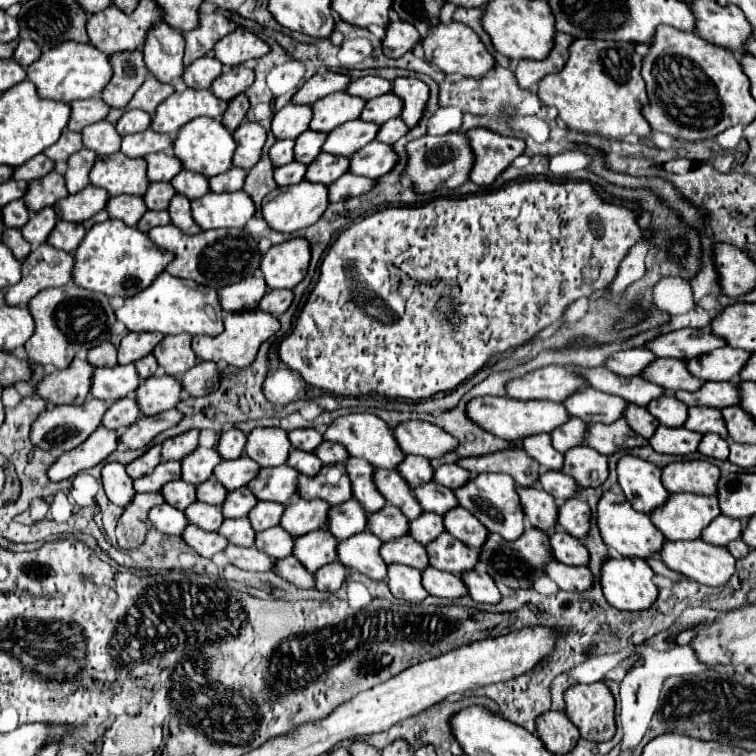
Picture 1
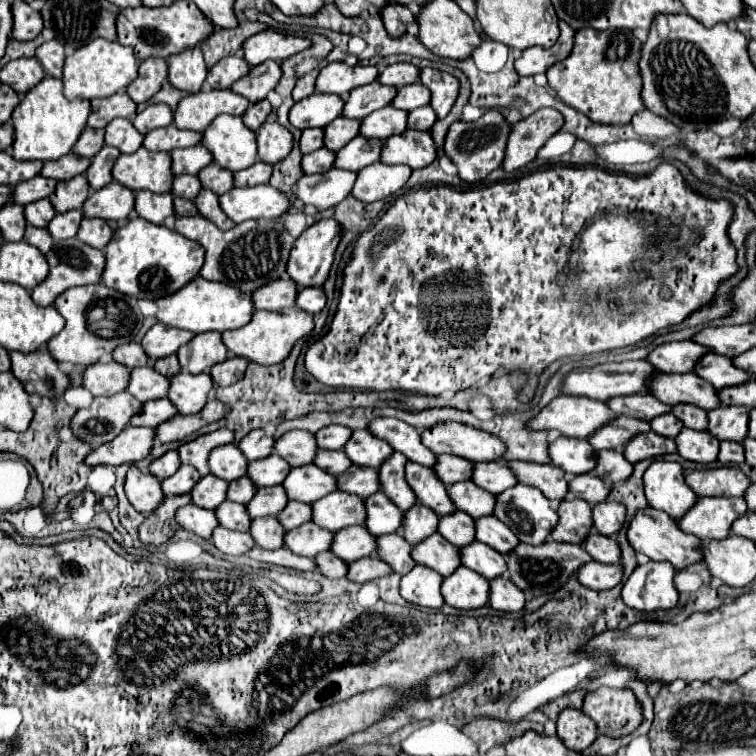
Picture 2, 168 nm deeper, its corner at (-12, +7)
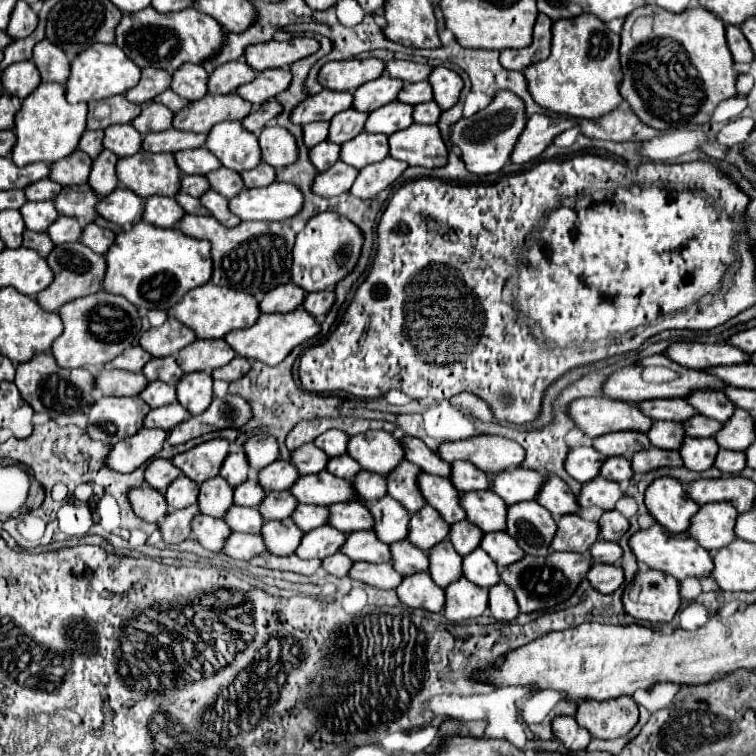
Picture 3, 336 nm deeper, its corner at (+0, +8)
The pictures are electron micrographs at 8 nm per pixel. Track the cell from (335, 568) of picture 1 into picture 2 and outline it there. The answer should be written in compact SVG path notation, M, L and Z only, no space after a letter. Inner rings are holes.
M364 557L360 561L350 563L348 579L356 581L356 583L368 583L368 581L386 577L390 573L392 573L392 567L388 563L384 563L380 557Z

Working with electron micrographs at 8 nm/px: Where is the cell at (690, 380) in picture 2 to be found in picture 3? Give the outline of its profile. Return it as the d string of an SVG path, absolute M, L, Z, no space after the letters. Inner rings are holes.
M716 388L696 390L694 394L688 394L686 400L692 402L692 406L702 416L708 416L708 418L718 420L718 422L726 422L732 416L732 410L734 410L734 406L728 402L724 392L716 390Z

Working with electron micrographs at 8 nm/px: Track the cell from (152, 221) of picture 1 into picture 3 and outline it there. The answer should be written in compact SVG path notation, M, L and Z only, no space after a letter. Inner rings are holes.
M178 192L178 194L176 194L176 202L184 208L186 214L208 214L208 212L200 206L200 200L198 200L198 198L192 198L192 196L184 194L184 192Z

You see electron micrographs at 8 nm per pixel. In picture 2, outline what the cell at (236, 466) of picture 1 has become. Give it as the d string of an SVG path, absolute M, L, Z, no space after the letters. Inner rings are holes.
M272 453L268 459L250 463L248 477L252 479L252 483L256 483L256 487L272 487L282 485L290 469L292 467L278 453Z

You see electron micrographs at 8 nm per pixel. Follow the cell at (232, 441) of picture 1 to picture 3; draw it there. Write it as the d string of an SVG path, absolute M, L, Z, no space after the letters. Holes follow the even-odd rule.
M256 434L246 440L244 452L246 452L248 464L254 470L262 470L264 466L272 464L278 458L278 442L268 434Z

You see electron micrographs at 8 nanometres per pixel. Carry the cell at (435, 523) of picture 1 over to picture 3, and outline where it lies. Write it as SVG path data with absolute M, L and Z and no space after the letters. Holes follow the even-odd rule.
M460 520L456 524L450 524L450 542L452 542L452 546L456 548L456 552L460 556L464 556L464 554L472 552L474 548L478 548L482 534L484 532L468 520Z

